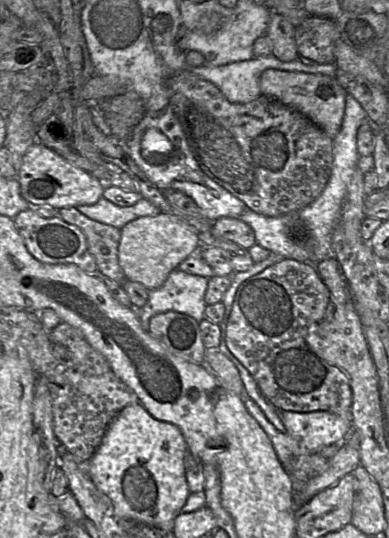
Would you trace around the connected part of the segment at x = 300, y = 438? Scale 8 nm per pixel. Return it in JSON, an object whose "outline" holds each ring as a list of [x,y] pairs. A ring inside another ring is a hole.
{"outline":[[[242,397],[242,399],[245,402],[246,409],[269,438],[279,462],[292,479],[293,499],[296,510],[299,506],[301,506],[296,505],[296,494],[301,491],[310,478],[304,471],[295,469],[295,460],[302,455],[315,454],[323,447],[327,447],[340,441],[352,425],[350,412],[349,414],[335,414],[327,411],[300,413],[281,410],[280,418],[285,425],[285,432],[280,432],[268,420],[257,403],[255,403],[253,400],[248,400],[247,397]]]}

